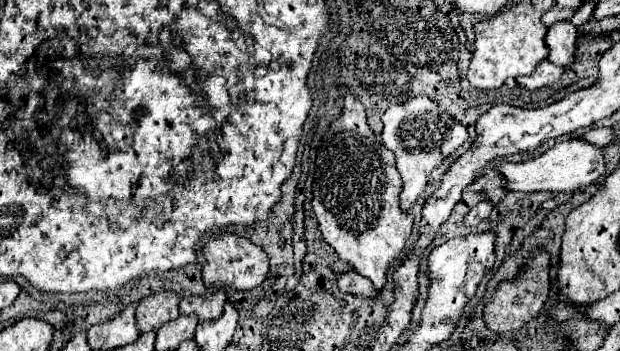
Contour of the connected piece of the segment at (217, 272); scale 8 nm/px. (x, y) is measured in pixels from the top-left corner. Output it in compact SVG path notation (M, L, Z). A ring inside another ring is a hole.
M222 234L218 238L212 238L204 244L204 256L206 256L206 264L202 268L202 278L206 288L214 290L220 286L232 286L238 292L250 292L252 288L260 286L270 270L270 262L268 262L268 254L252 244L248 238L240 238L240 236L232 236L232 234Z

